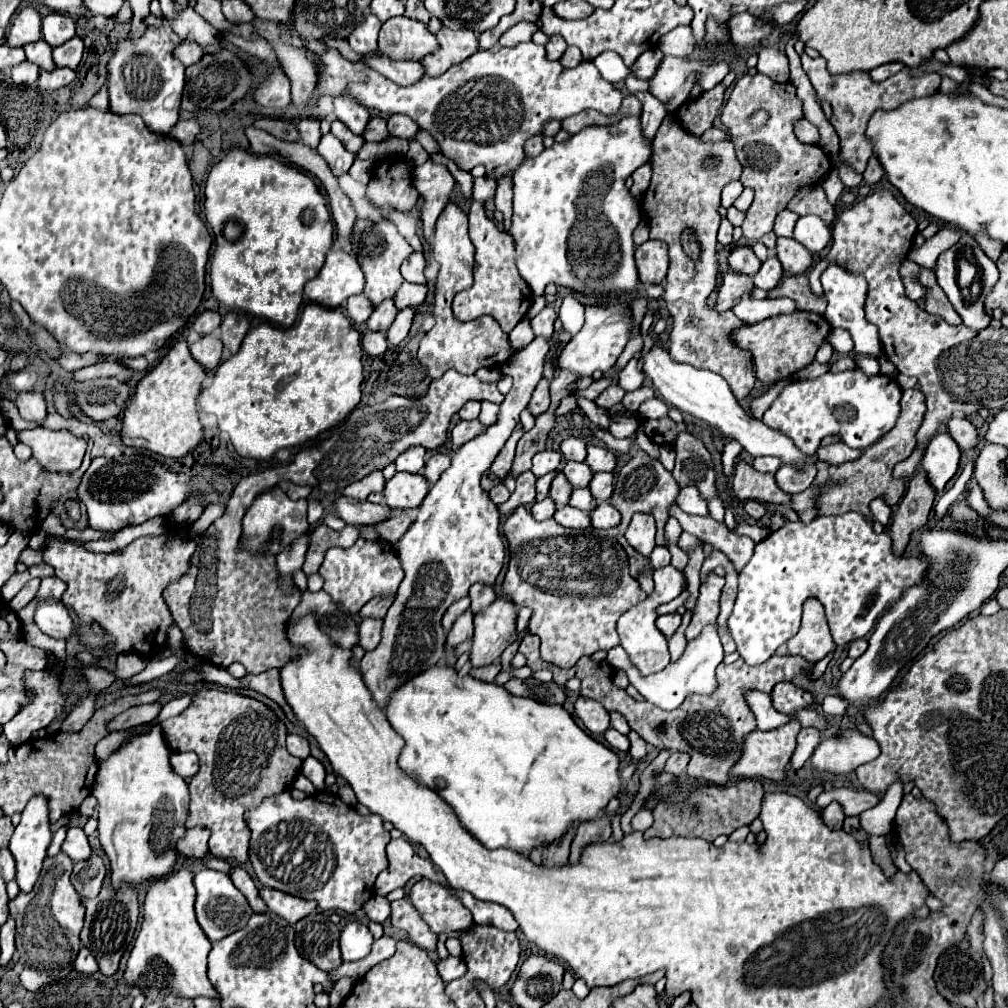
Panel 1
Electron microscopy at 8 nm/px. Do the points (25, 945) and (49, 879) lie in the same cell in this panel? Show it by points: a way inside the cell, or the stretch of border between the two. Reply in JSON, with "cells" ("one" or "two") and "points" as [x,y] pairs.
{"cells":"one","points":[[38,914]]}

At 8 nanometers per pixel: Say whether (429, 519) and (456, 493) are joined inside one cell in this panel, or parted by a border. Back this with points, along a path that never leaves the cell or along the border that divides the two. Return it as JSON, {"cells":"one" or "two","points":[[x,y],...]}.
{"cells":"one","points":[[431,520]]}

